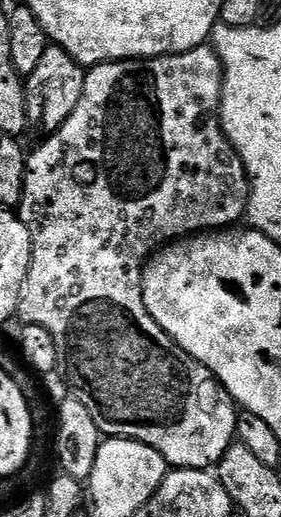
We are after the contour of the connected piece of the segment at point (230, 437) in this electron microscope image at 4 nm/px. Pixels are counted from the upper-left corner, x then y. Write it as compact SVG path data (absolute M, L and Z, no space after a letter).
M204 44L189 52L170 54L160 58L131 58L127 62L106 62L100 66L92 66L83 75L83 91L81 100L77 100L77 108L57 128L57 132L46 135L35 151L25 158L23 172L23 198L17 207L19 219L29 228L31 241L31 263L23 291L19 297L17 318L28 326L40 326L53 336L59 349L61 374L67 377L71 385L70 393L78 402L89 408L89 416L93 416L93 424L97 424L100 435L107 438L128 438L141 444L149 444L161 452L168 467L181 470L210 471L218 467L221 456L236 441L235 425L239 419L237 403L227 389L224 388L212 370L199 363L176 346L175 341L165 333L149 316L143 299L143 267L147 265L156 250L188 236L234 227L244 221L247 212L247 201L251 195L251 182L243 167L239 154L231 147L229 140L223 135L223 127L219 125L219 97L223 91L223 65L210 45Z

